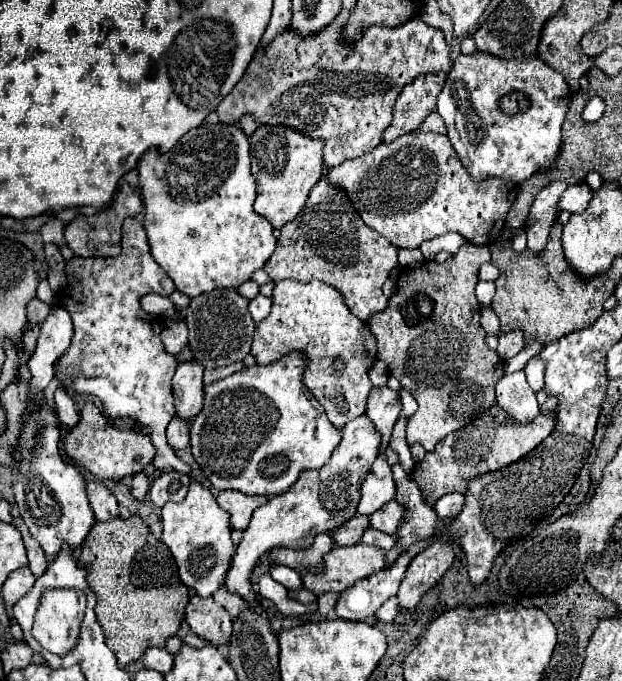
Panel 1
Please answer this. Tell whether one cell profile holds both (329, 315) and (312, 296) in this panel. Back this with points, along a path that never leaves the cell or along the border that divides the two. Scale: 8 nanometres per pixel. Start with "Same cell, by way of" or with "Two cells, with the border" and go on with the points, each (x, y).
Same cell, by way of (323, 305)

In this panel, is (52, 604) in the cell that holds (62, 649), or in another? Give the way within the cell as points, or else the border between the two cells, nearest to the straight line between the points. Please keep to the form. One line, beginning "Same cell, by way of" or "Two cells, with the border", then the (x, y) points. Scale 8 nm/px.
Same cell, by way of (52, 614)

